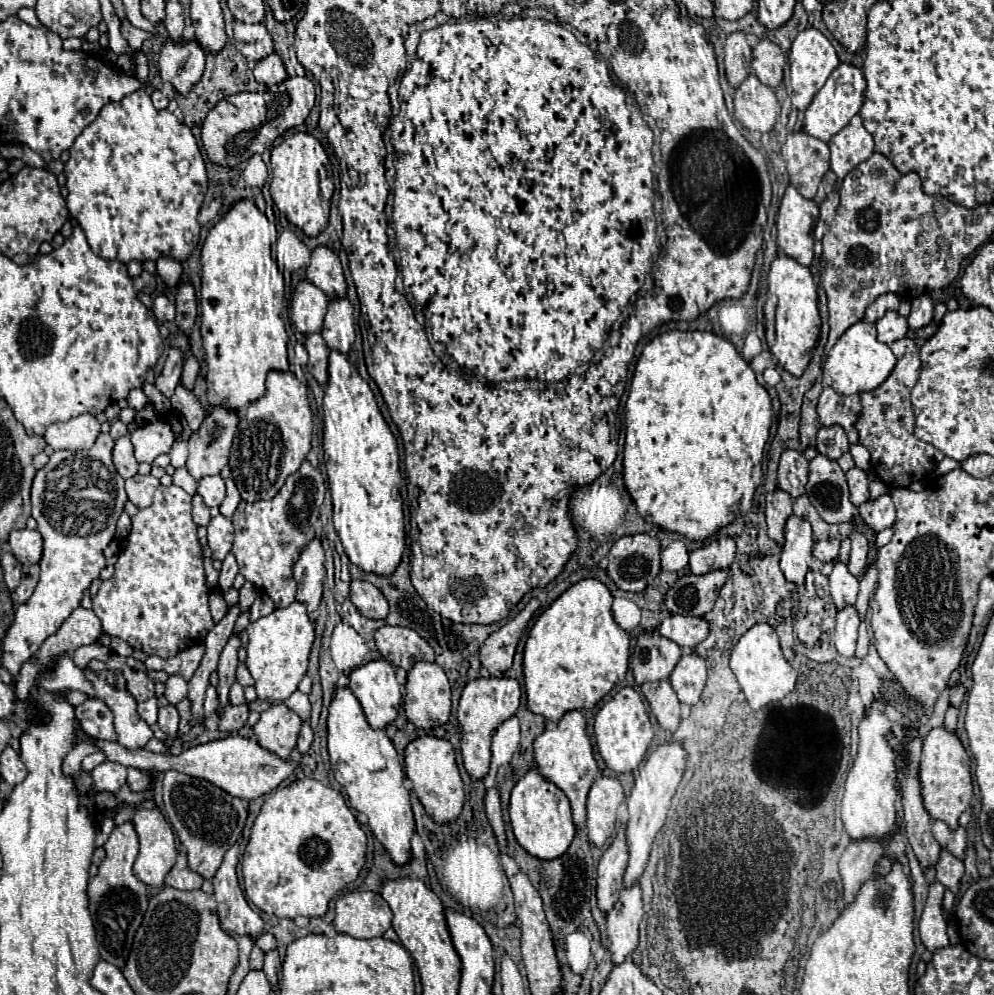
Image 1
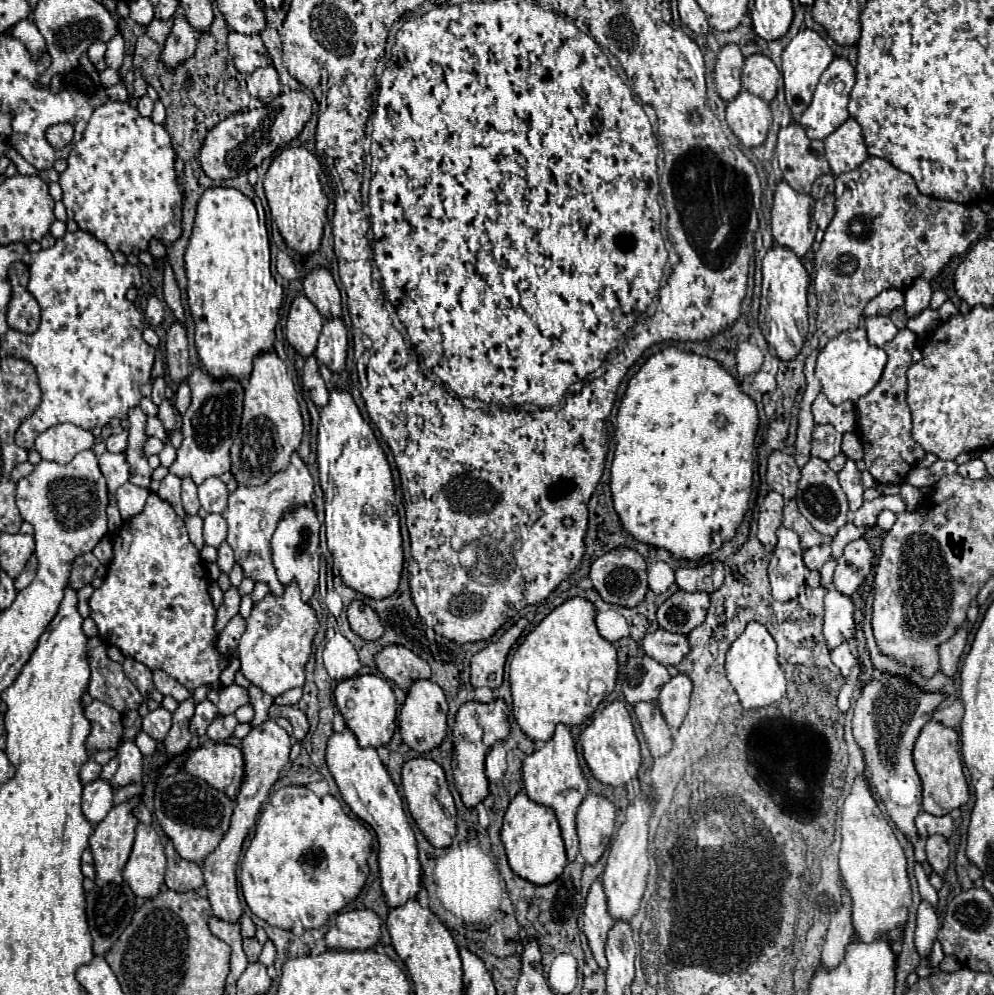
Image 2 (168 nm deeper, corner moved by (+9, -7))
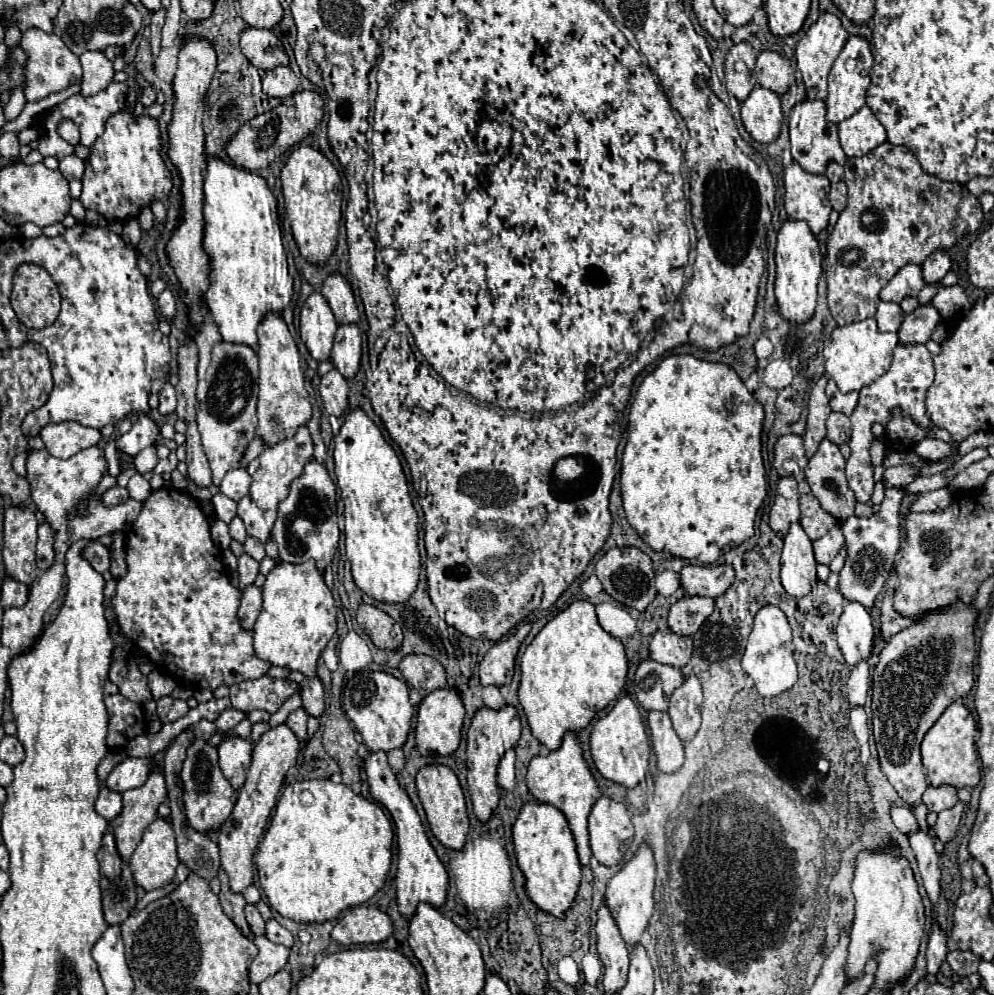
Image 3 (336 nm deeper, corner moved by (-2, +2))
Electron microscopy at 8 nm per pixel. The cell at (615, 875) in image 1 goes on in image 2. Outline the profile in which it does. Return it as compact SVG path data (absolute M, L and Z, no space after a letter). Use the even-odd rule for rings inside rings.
M595 880L587 894L587 902L583 908L583 932L587 936L593 958L597 960L601 970L607 970L605 942L607 942L607 934L609 934L611 926L613 926L613 918L607 912L603 884L601 884L601 880Z

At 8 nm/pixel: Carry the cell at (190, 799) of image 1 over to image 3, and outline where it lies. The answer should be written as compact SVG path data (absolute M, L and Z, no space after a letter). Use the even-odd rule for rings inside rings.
M200 721L196 725L190 727L190 731L194 733L194 743L188 749L184 767L180 771L182 777L182 785L184 785L184 809L186 809L186 817L188 823L194 831L198 833L210 833L210 831L220 831L222 823L230 817L232 807L234 807L234 799L236 799L236 791L234 787L226 781L226 777L222 775L220 767L218 767L218 753L214 747L208 747L206 741L210 739L210 735L216 733L216 725L210 721Z

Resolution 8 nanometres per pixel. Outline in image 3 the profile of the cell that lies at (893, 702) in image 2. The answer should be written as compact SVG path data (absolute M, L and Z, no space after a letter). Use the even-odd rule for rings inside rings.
M956 603L944 613L928 613L924 621L916 621L914 627L896 633L882 649L880 663L874 669L872 677L872 723L874 723L874 741L880 759L880 769L888 777L890 785L904 799L908 807L922 803L922 793L928 789L928 779L924 773L920 743L934 721L944 713L944 709L960 697L966 697L974 685L974 621L978 611L972 605Z

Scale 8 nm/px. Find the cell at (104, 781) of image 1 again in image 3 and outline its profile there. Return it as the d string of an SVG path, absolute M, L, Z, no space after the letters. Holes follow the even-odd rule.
M102 785L100 793L98 793L98 799L96 799L96 811L106 819L106 821L112 821L122 809L122 795L108 789L106 785Z

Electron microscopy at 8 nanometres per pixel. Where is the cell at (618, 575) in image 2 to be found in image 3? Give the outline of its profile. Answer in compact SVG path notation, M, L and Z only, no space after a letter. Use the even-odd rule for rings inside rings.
M614 547L608 549L596 563L596 577L602 581L602 587L618 603L644 611L656 597L654 589L654 569L650 557L638 547Z

